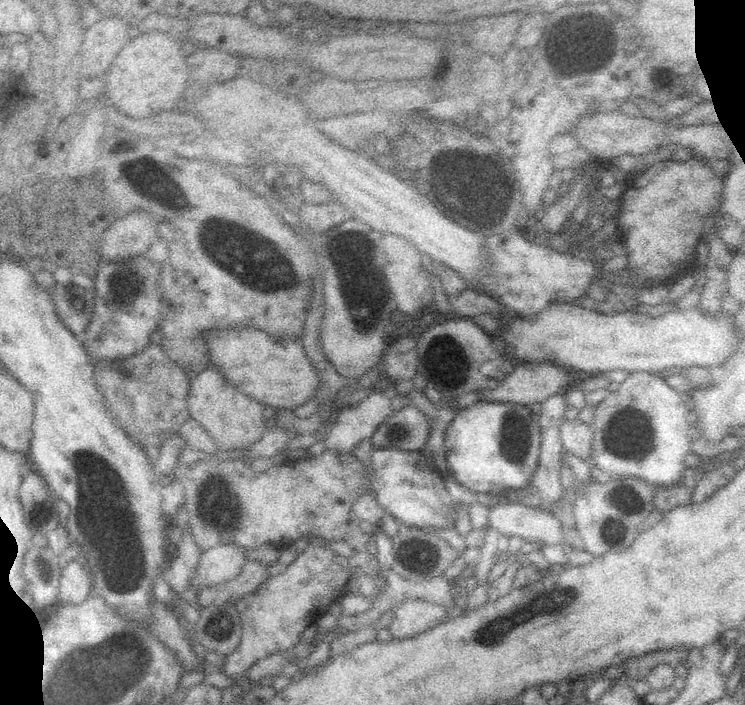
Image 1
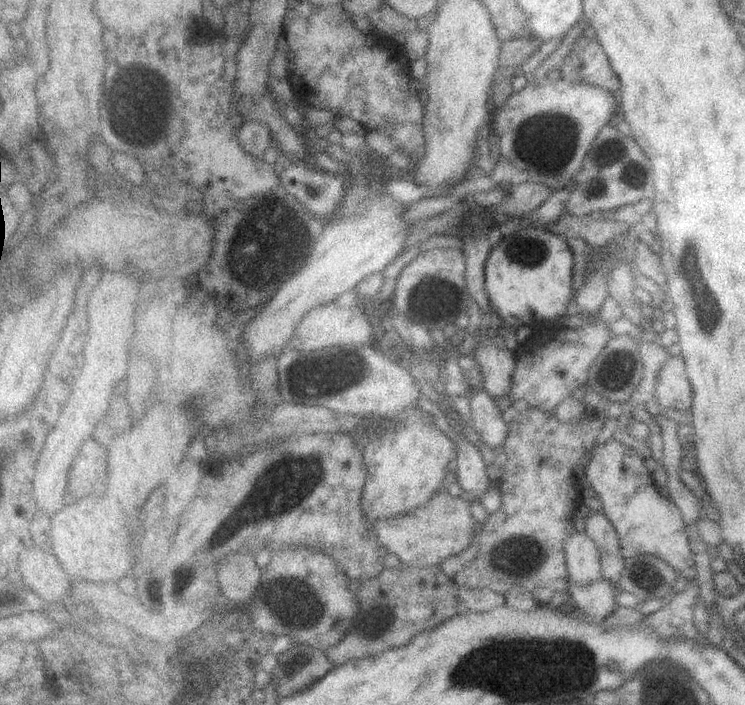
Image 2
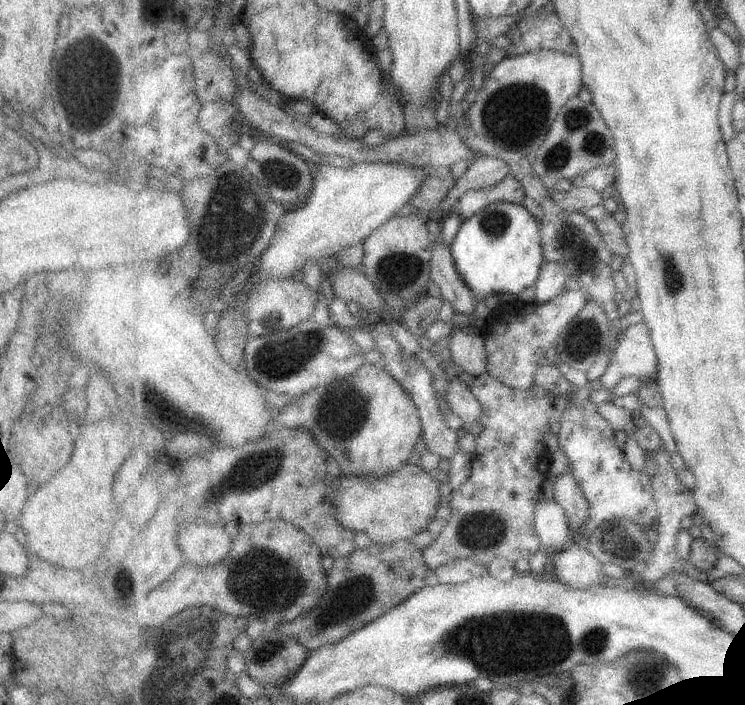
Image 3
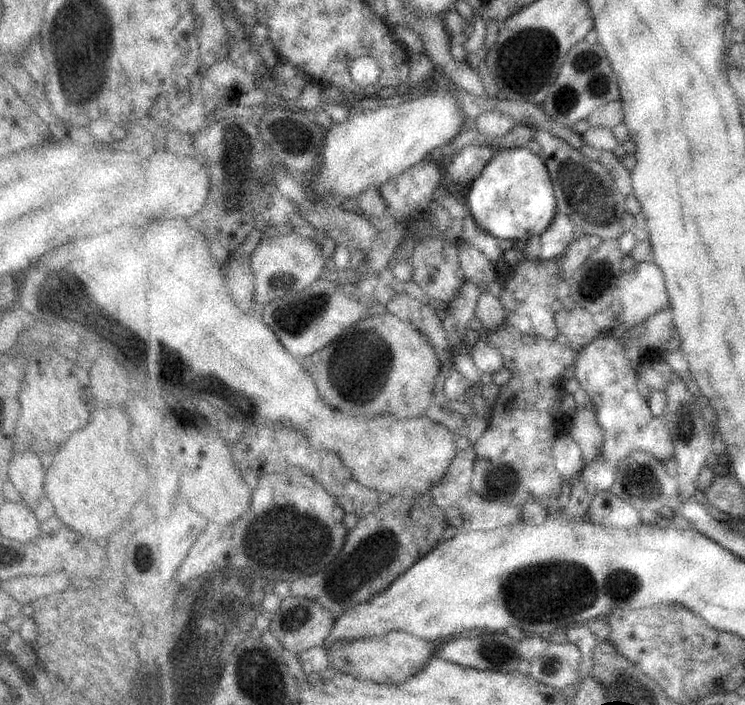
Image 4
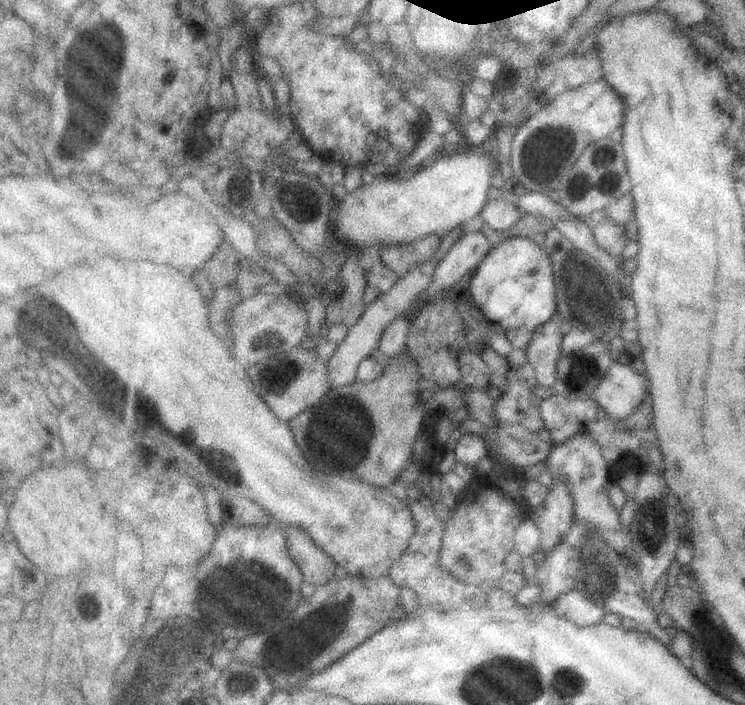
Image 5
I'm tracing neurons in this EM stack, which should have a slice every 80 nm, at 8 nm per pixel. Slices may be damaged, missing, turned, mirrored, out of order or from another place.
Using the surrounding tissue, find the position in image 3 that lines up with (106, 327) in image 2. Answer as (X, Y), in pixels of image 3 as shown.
(70, 312)

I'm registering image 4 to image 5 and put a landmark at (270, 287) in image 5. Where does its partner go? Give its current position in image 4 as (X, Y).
(278, 228)

